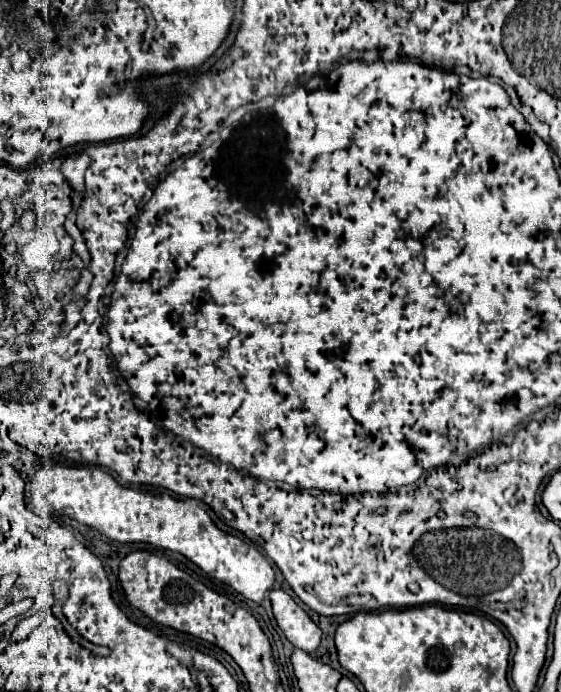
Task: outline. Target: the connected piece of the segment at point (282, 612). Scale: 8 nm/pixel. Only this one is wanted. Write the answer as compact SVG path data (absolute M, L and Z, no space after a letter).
M283 589L269 593L273 603L273 615L283 635L299 649L313 653L321 643L321 629L311 621L311 617L287 595Z

